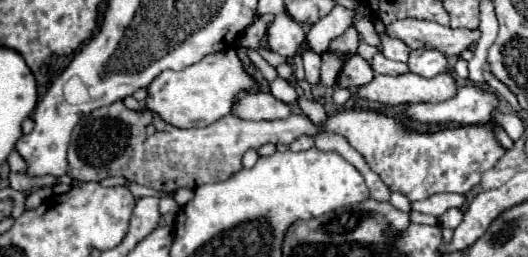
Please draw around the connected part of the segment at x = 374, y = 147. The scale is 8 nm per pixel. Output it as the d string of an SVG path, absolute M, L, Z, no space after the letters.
M348 109L330 115L326 129L340 133L348 143L360 151L390 191L400 191L410 201L426 199L434 193L468 193L480 183L486 169L492 169L502 157L504 147L494 139L490 125L466 125L458 129L444 129L436 133L410 131L402 121L372 111Z

